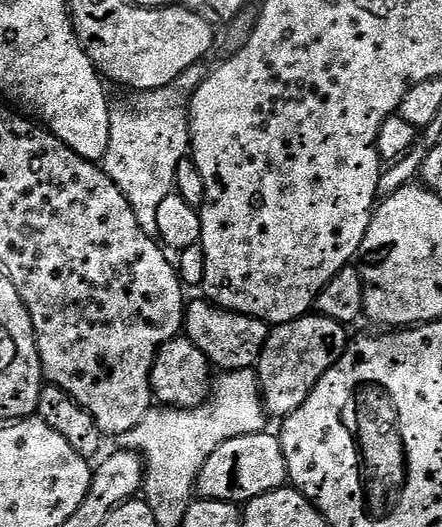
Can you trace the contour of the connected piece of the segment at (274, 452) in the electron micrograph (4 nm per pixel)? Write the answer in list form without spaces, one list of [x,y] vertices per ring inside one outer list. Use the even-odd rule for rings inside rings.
[[[270,433],[241,434],[220,444],[220,448],[204,460],[204,468],[200,468],[197,493],[203,498],[245,504],[256,500],[256,496],[283,489],[287,485],[288,475],[282,439],[277,433]]]

